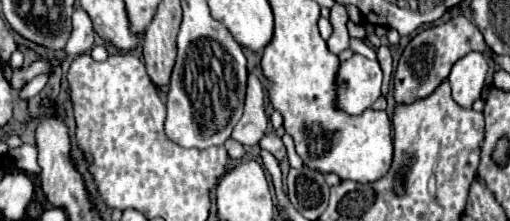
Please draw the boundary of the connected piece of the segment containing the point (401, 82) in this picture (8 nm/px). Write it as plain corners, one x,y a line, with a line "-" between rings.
456,16
440,26
432,26
416,34
404,48
400,62
396,66
396,72
394,72
394,92
392,94
394,94
396,104
412,104
416,100
428,98
448,78
452,64
458,58
462,58
466,52
472,52
472,50
484,52
486,44
484,44
480,30
464,16

